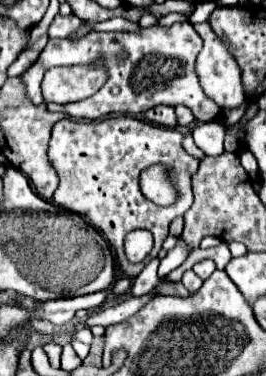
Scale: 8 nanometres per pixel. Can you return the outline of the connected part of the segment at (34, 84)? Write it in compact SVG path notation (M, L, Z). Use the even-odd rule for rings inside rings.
M175 23L171 29L153 25L141 29L141 33L89 33L79 41L69 39L49 39L47 47L41 51L39 59L21 77L27 85L27 95L35 105L45 105L47 111L63 111L73 119L99 119L107 115L139 115L155 105L185 105L193 111L197 121L215 121L221 109L201 93L197 75L193 73L195 57L201 47L201 37L191 23ZM125 51L127 59L119 61L117 55ZM99 55L105 55L109 69L109 81L95 95L75 101L75 103L45 103L41 95L43 73L55 65L87 65Z

